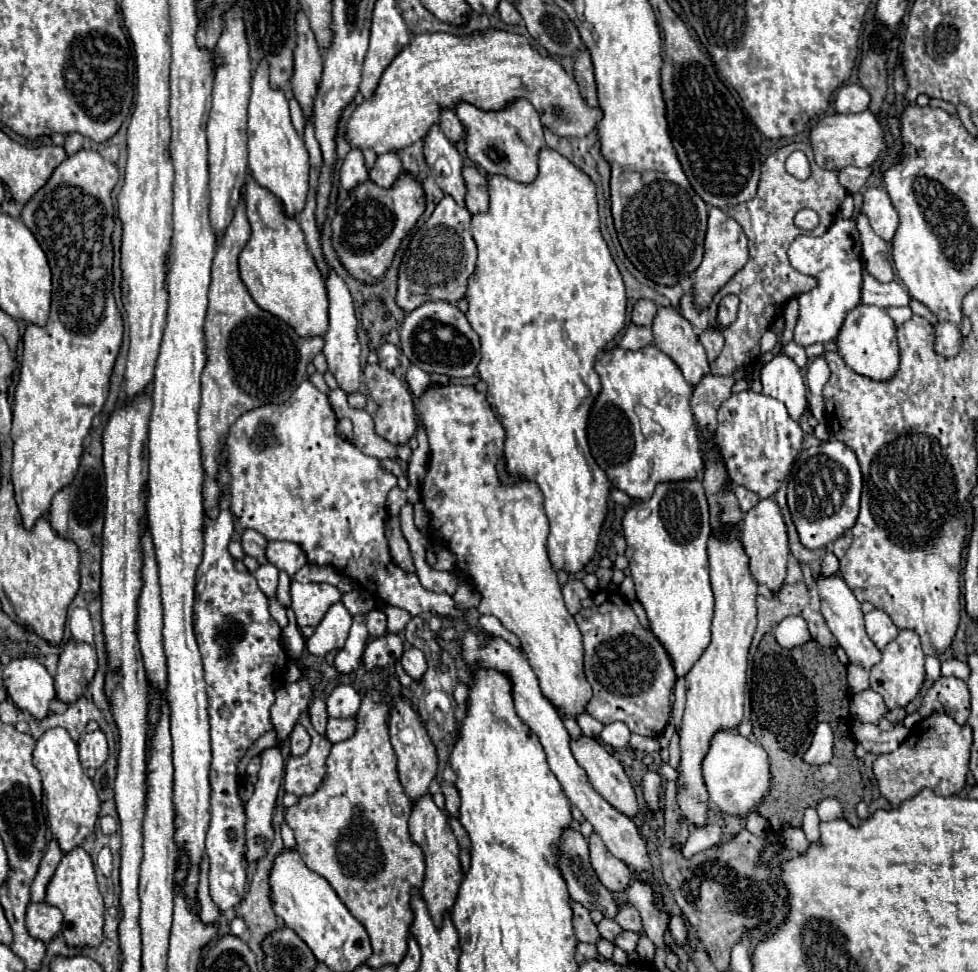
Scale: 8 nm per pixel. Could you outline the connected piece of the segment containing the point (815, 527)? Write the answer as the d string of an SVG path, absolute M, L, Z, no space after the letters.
M832 439L802 451L788 479L788 507L800 541L808 549L820 549L842 537L858 519L862 473L856 453Z

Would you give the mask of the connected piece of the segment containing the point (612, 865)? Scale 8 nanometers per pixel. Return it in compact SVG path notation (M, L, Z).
M592 833L588 843L590 843L590 861L600 883L610 891L624 891L632 879L630 869L604 847L602 839L596 833Z

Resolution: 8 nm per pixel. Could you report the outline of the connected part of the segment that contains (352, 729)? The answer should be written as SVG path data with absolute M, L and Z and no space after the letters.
M348 717L348 719L328 719L328 727L326 727L326 735L330 743L340 743L350 739L356 733L356 717Z

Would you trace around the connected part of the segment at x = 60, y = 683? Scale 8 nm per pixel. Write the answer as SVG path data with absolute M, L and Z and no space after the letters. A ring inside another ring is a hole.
M68 641L60 661L58 671L54 675L54 687L60 701L66 705L76 703L78 697L84 695L86 687L94 679L96 673L96 651L88 643Z

